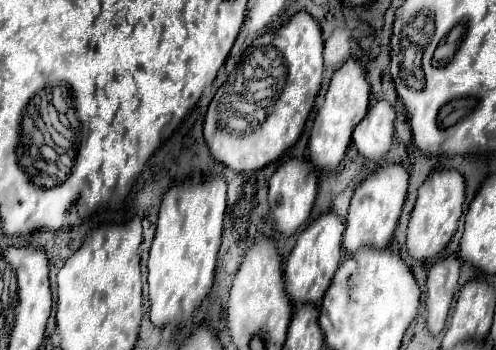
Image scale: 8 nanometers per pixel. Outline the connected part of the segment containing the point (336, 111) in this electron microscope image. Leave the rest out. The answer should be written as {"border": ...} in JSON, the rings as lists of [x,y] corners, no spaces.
{"border":[[[350,57],[338,71],[334,71],[324,103],[318,109],[310,131],[308,149],[310,159],[318,171],[332,171],[342,161],[354,127],[362,121],[362,117],[368,111],[368,95],[370,95],[370,83],[366,81],[366,73],[360,67],[360,63],[354,57]]]}

